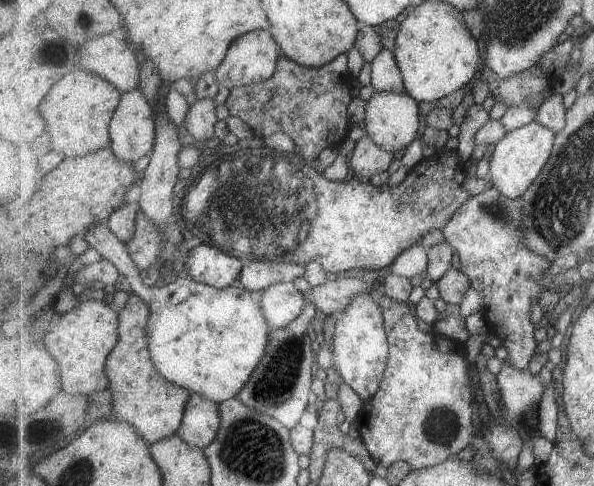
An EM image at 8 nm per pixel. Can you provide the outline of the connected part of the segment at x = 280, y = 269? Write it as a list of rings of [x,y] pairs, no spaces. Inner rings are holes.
[[[254,259],[243,268],[239,282],[244,288],[259,294],[279,282],[295,283],[306,272],[307,265]]]

